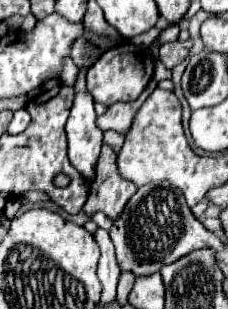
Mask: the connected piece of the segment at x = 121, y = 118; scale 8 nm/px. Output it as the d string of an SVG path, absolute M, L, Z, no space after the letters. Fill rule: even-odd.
M152 80L150 84L148 84L148 88L142 92L142 96L136 100L136 102L120 102L120 104L112 104L110 108L108 108L108 112L106 114L102 114L102 116L98 116L98 128L100 130L114 130L114 132L120 132L120 134L126 134L128 130L130 130L130 126L132 126L132 120L134 120L134 116L136 116L136 112L140 110L140 106L142 106L142 102L150 96L150 92L156 88L156 82Z

